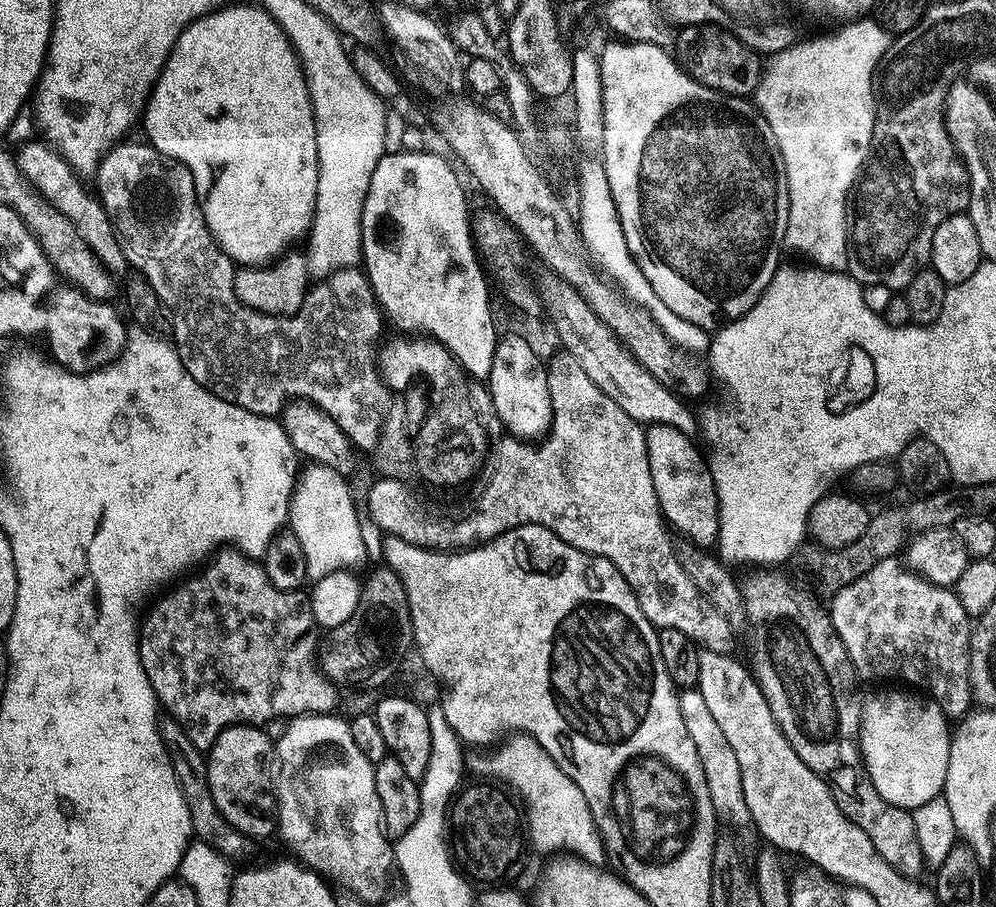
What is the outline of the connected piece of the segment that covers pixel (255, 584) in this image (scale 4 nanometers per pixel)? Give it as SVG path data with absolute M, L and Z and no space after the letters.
M235 550L217 551L211 557L207 567L203 569L205 572L201 576L193 575L191 578L188 578L193 578L193 580L185 579L183 583L176 586L181 586L181 588L173 587L167 594L161 595L151 605L151 607L153 606L152 613L145 620L143 617L142 623L140 624L140 661L146 670L146 678L150 682L150 686L156 692L159 707L163 711L164 708L168 711L165 713L180 725L183 732L190 738L190 742L194 742L196 749L202 753L207 753L212 743L218 738L218 734L222 734L222 730L229 728L232 724L268 726L271 720L276 720L279 716L284 716L283 718L295 718L309 714L328 714L335 709L332 707L336 704L336 692L338 692L338 688L337 685L333 684L332 681L326 679L320 673L317 658L318 640L317 637L312 637L314 625L307 595L300 590L294 592L278 590L278 586L274 586L270 582L270 578L266 578L263 567L257 561L255 564L252 560L255 559L251 555Z

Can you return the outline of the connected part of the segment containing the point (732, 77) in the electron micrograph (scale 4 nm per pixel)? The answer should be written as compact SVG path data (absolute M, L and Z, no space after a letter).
M689 24L681 27L676 32L674 59L699 84L722 92L725 96L751 97L762 71L761 57L747 48L732 32L716 24Z

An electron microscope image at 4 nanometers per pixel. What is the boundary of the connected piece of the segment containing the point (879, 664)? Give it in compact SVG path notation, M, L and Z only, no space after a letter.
M894 558L878 562L878 566L862 574L862 578L834 593L831 597L832 604L830 603L834 630L838 638L842 638L842 646L846 646L846 654L861 677L873 676L876 680L888 680L884 682L905 680L908 683L905 685L923 690L935 700L945 716L963 718L974 704L968 673L970 617L966 610L962 610L962 602L958 602L951 587L932 584L923 576L905 570L897 562Z

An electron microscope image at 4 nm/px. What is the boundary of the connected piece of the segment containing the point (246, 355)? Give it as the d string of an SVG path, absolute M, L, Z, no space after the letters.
M121 142L117 144L102 158L102 162L94 174L94 179L100 186L98 200L103 207L105 216L112 221L112 229L116 231L116 240L120 243L122 254L128 259L129 265L139 275L145 276L150 282L150 286L154 286L160 303L170 313L170 332L172 328L170 336L188 373L203 388L210 390L218 398L222 398L234 406L242 406L242 410L250 410L254 414L262 414L263 416L279 417L284 409L286 398L310 400L326 414L330 414L330 418L334 418L334 422L348 435L349 441L357 449L359 449L358 447L365 448L365 450L371 449L379 436L380 422L386 411L386 405L389 403L390 392L378 373L378 343L376 344L376 338L380 332L380 316L382 320L382 314L378 309L376 294L372 290L372 284L368 281L367 275L359 267L344 267L333 276L327 276L324 280L309 287L307 298L302 302L300 309L292 316L267 316L258 310L248 308L234 294L234 274L236 273L234 262L225 252L221 252L216 247L216 241L212 239L212 231L209 230L208 224L204 220L204 215L200 209L200 201L196 199L196 187L194 186L191 170L185 164L161 156L160 151L147 142L141 142L141 144L128 143Z

